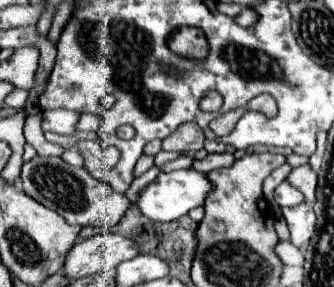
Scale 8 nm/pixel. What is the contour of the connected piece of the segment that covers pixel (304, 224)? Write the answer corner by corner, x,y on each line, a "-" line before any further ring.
302,202
294,208
282,208
282,212
284,212
284,218
286,218
290,234
292,234
290,240
292,240
294,246
300,248
316,232
317,218
313,206

